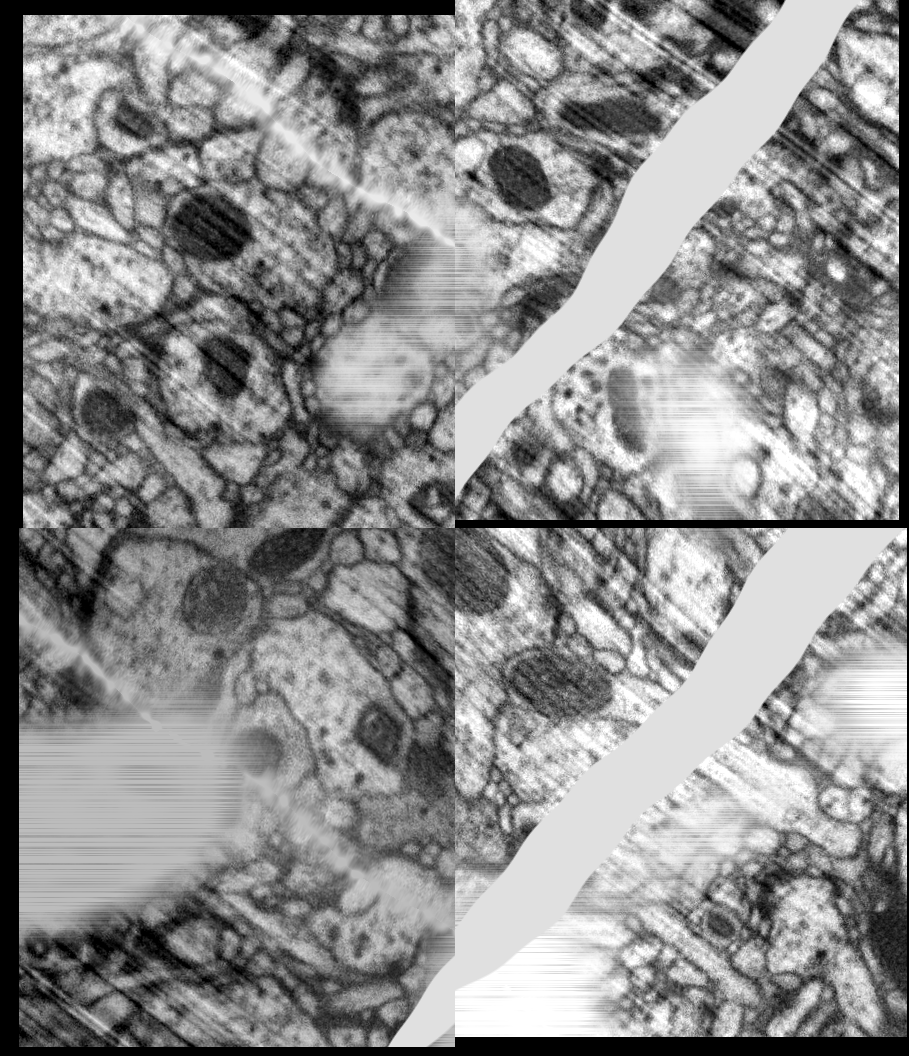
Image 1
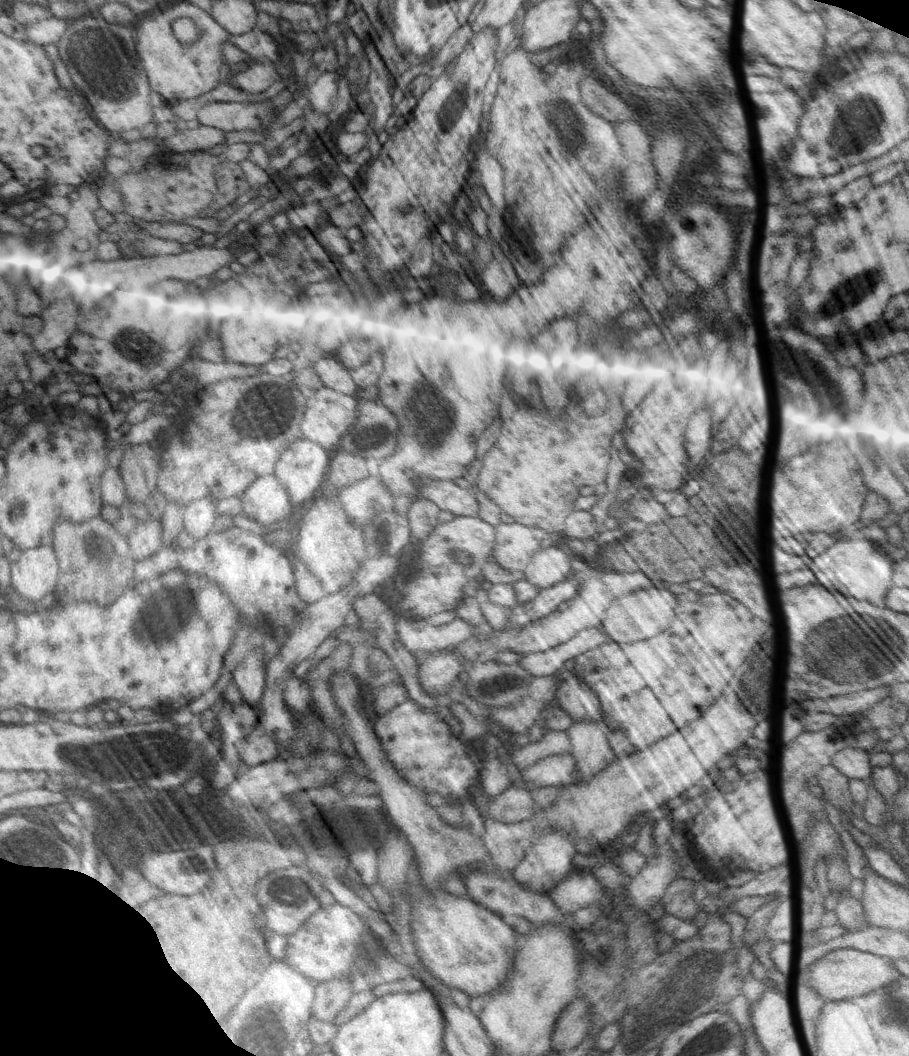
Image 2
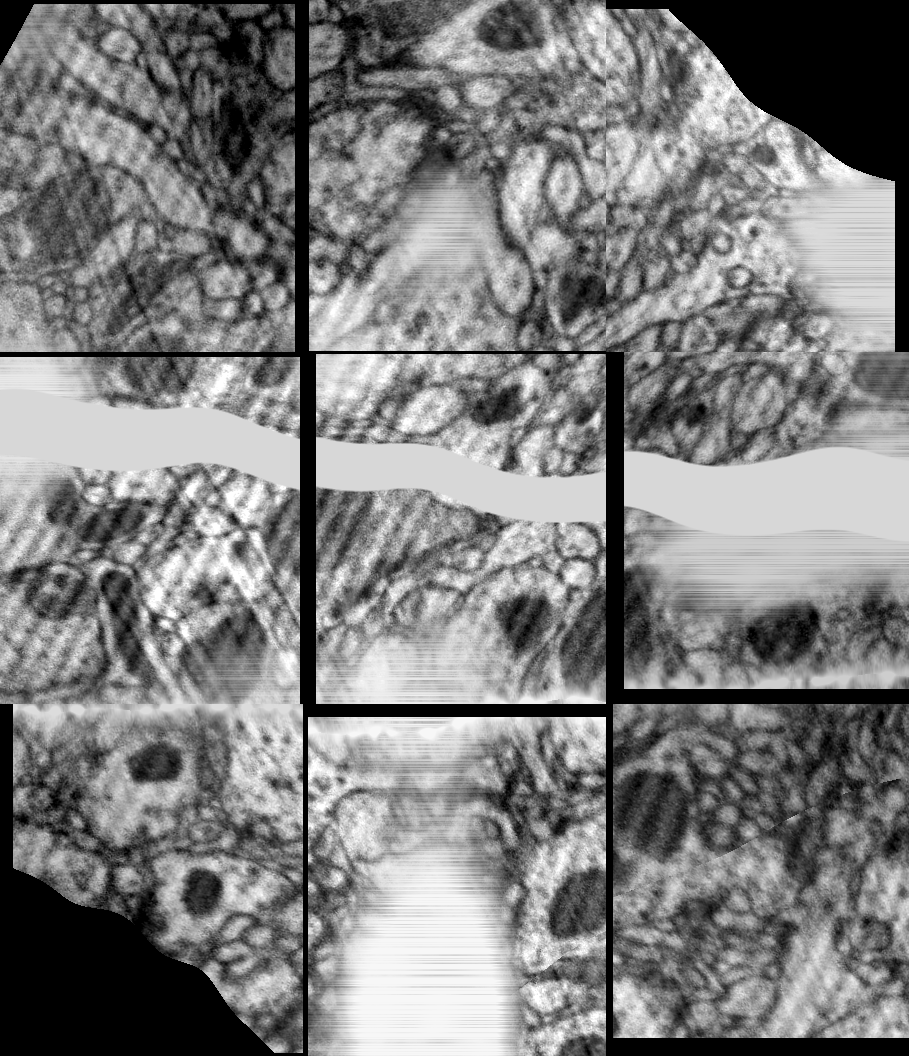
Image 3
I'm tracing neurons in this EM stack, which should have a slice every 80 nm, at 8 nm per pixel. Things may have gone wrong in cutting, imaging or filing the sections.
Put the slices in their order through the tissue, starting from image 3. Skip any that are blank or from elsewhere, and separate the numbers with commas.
3, 2, 1

